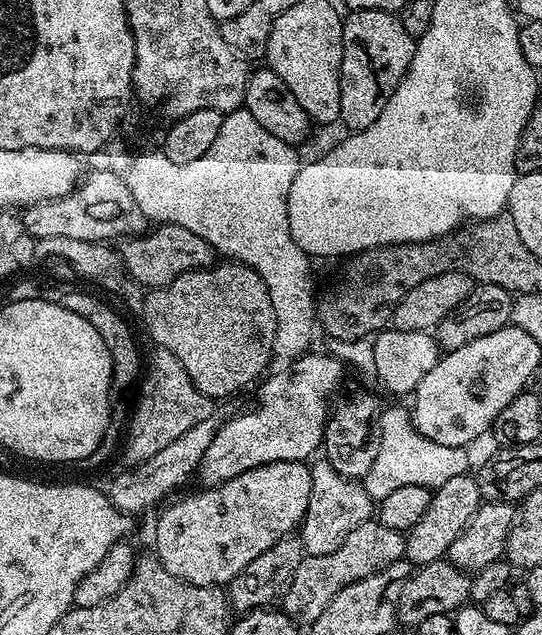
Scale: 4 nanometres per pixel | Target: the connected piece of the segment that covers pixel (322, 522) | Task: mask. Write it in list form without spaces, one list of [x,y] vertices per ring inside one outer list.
[[[320,457],[311,464],[310,505],[306,505],[304,521],[298,528],[298,534],[305,555],[325,555],[334,553],[358,525],[373,518],[374,500],[368,495],[363,482],[343,479],[336,470],[328,464],[328,460]]]

